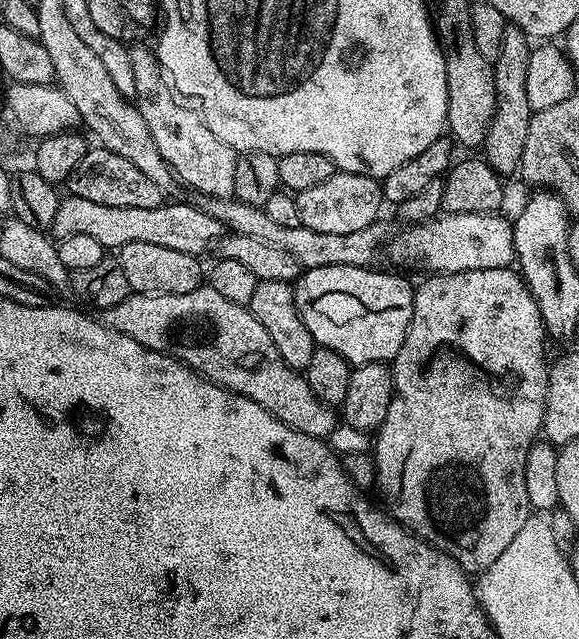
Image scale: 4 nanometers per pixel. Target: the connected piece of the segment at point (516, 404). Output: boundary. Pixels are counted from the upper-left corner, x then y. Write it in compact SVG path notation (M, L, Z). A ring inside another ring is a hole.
M498 267L497 269L437 273L433 277L433 279L425 280L420 287L418 284L414 288L415 300L411 324L405 333L405 341L393 360L395 396L389 405L387 422L378 427L377 434L374 436L376 439L373 439L375 481L377 491L383 494L383 499L387 502L386 510L395 522L402 523L408 531L432 545L440 542L439 531L443 535L448 535L455 543L446 544L447 554L464 571L482 573L493 565L493 561L497 561L497 557L501 557L501 553L505 553L505 548L513 542L513 537L517 537L521 525L525 525L525 521L533 511L525 487L525 467L528 451L537 443L543 429L543 414L545 413L543 402L547 400L549 370L548 360L543 360L545 328L541 313L537 309L537 301L518 270L511 267Z

